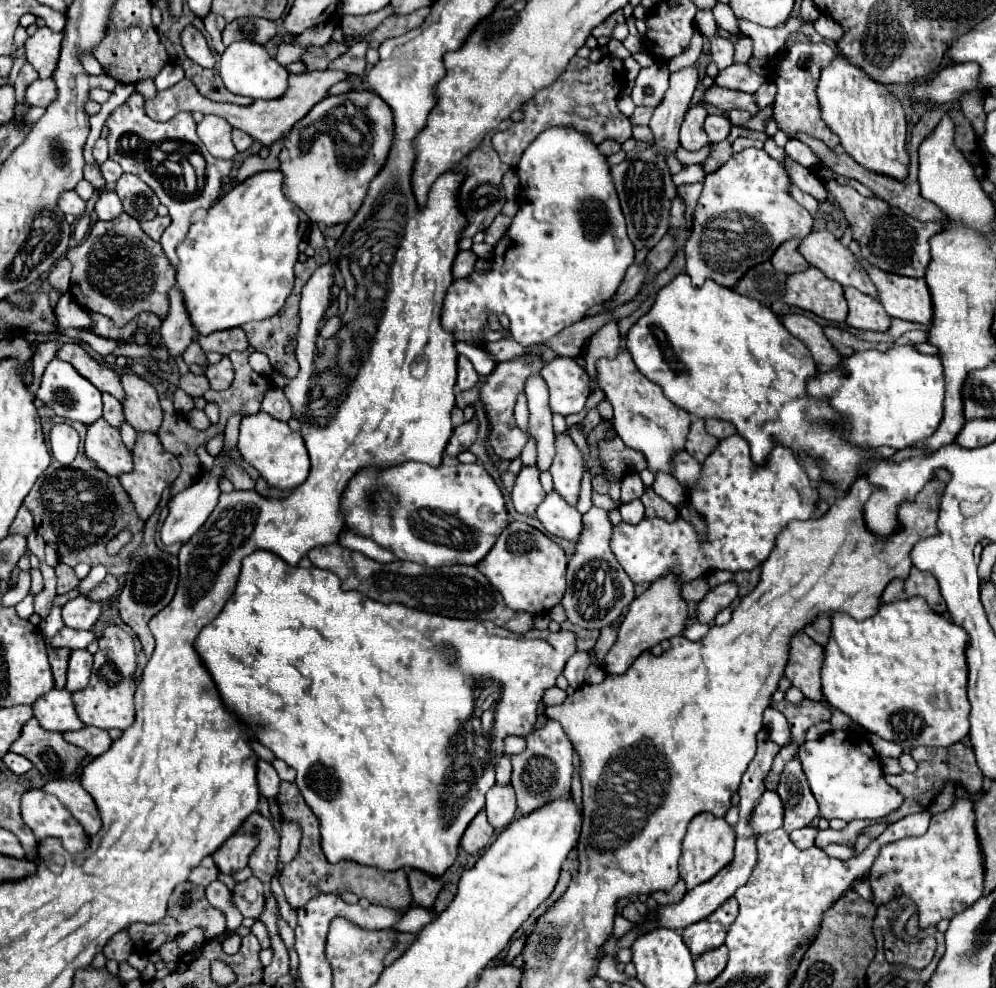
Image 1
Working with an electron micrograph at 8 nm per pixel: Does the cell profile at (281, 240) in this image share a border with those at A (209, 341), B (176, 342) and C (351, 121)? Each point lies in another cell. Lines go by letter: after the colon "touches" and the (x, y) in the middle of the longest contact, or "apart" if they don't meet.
A: touches (219, 330)
B: touches (185, 308)
C: touches (291, 201)

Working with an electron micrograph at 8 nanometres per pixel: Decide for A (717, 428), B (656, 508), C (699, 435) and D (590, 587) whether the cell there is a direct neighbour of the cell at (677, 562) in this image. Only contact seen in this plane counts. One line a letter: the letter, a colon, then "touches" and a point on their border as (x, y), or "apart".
A: touches (727, 436)
B: touches (661, 519)
C: touches (712, 451)
D: touches (617, 558)

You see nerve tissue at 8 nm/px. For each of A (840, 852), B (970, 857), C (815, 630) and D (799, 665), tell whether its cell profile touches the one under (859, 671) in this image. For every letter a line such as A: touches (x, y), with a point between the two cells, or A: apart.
A: apart
B: apart
C: touches (829, 630)
D: touches (819, 673)

